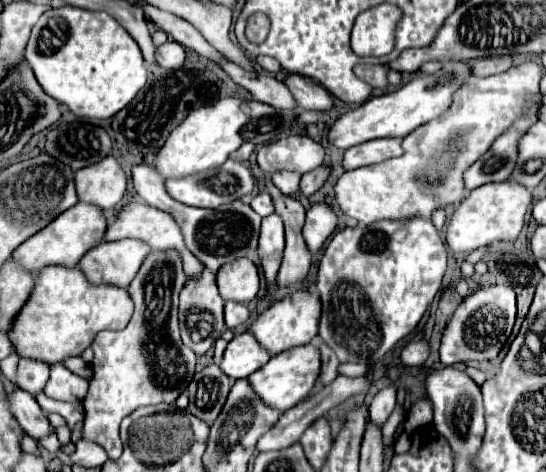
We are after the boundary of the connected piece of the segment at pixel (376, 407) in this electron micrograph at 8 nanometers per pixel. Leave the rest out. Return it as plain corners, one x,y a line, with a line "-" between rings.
390,384
386,388
382,388
370,402
370,420
378,422
378,426
382,426
386,422
386,418
392,414
396,404
396,386

